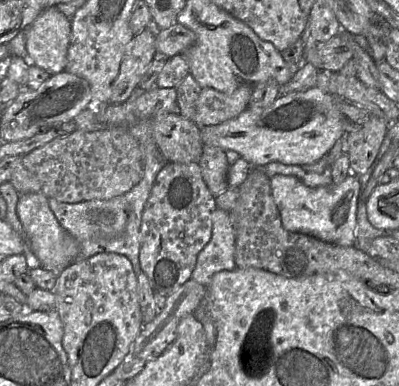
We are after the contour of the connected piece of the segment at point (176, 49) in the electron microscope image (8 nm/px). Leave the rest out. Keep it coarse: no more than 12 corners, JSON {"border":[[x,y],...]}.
{"border":[[178,23],[155,31],[159,57],[184,54],[194,32]]}

